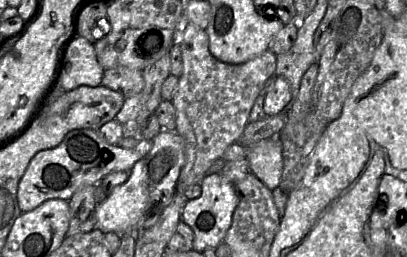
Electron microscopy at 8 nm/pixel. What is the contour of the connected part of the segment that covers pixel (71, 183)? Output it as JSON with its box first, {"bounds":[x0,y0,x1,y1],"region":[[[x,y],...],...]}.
{"bounds":[17,129,152,213],"region":[[[74,129],[66,134],[55,148],[37,152],[21,177],[17,200],[22,213],[29,212],[51,199],[69,200],[81,187],[97,185],[104,176],[114,171],[130,171],[134,164],[146,156],[152,140],[142,140],[134,149],[108,143],[97,130]]]}

